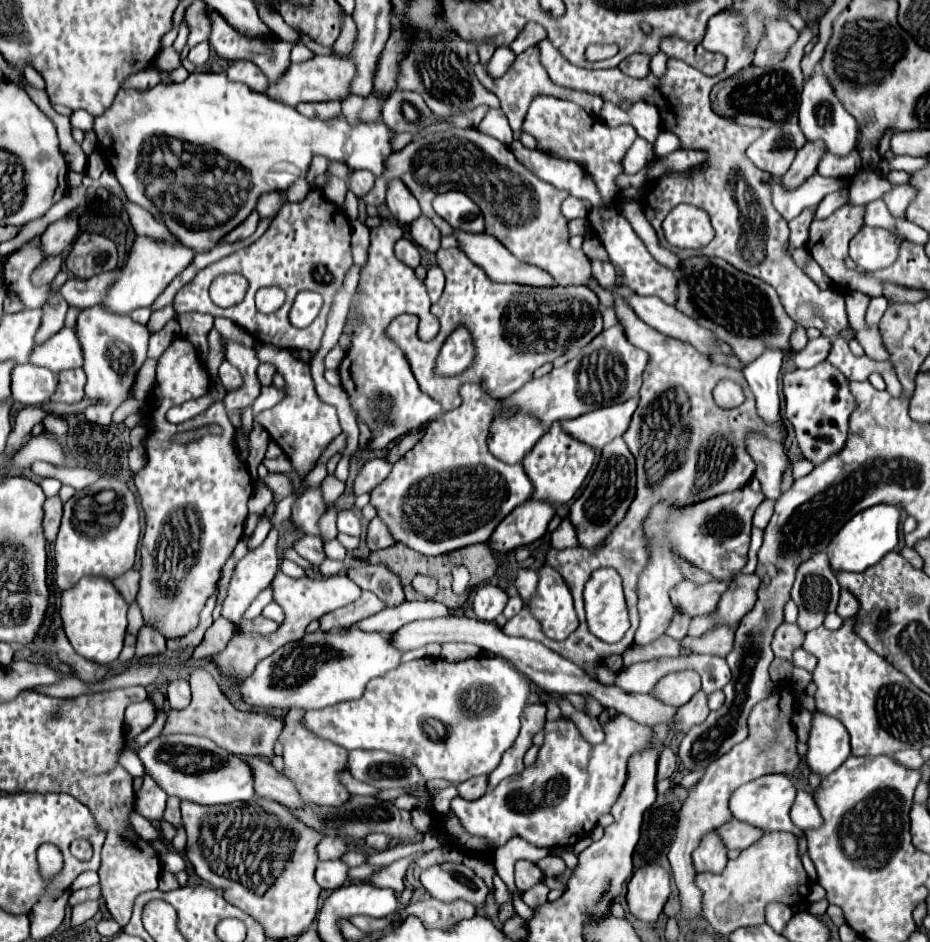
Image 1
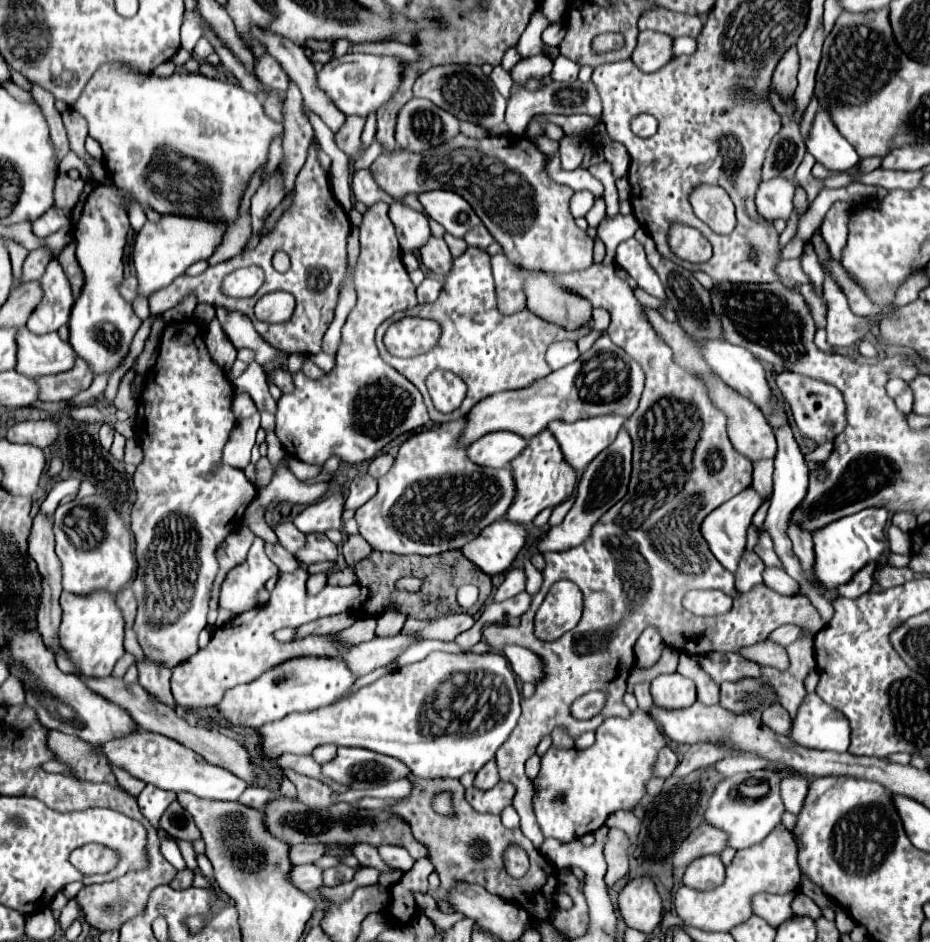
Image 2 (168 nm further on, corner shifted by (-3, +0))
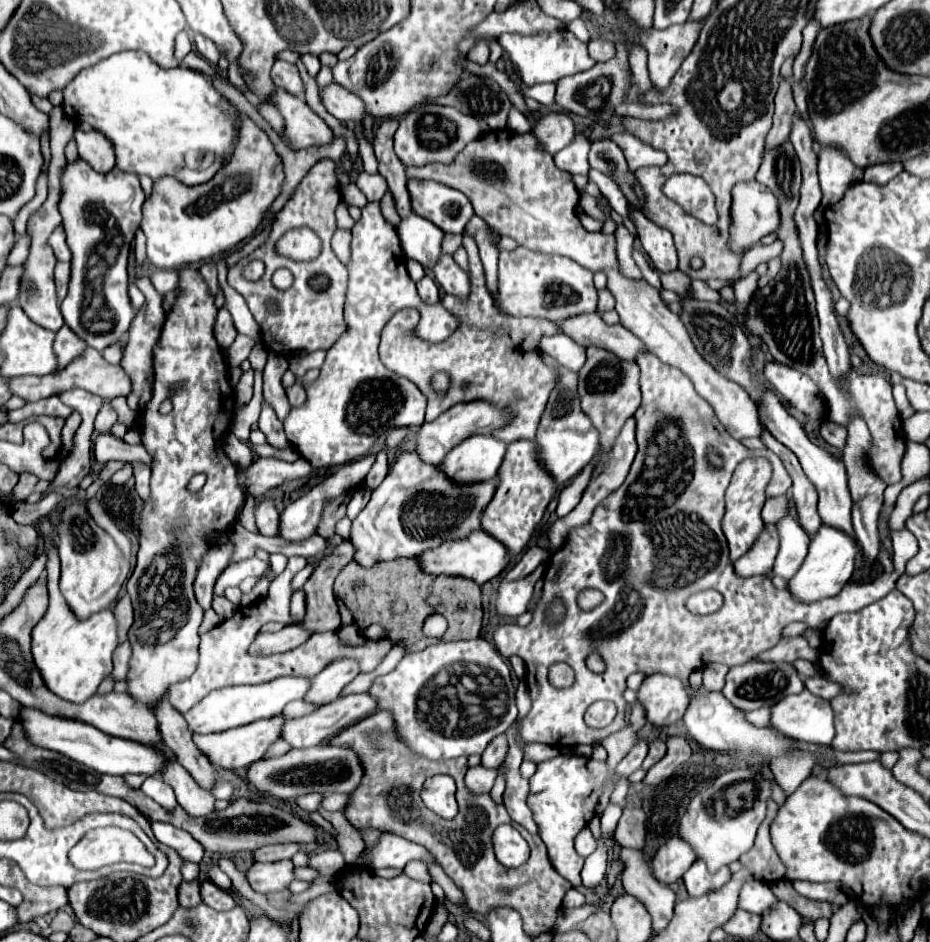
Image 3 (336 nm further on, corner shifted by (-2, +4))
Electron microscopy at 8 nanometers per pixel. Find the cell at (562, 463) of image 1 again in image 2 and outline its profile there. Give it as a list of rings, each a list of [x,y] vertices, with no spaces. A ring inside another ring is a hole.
[[[549,431],[537,433],[533,439],[529,439],[527,449],[523,449],[523,453],[519,453],[515,461],[511,461],[511,471],[515,473],[515,505],[507,509],[505,519],[523,527],[531,523],[535,515],[541,513],[545,507],[557,507],[559,503],[569,499],[577,485],[575,469],[565,463],[559,443]]]

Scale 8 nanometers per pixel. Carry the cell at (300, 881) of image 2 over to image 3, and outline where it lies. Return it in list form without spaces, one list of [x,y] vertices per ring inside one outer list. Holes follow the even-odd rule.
[[[278,861],[278,863],[254,863],[246,871],[248,883],[258,893],[278,893],[288,889],[294,881],[294,863]]]

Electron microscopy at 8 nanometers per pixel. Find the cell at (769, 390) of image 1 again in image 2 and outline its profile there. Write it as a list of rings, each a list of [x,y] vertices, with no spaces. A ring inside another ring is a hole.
[[[773,399],[777,405],[777,413],[771,419],[771,425],[775,425],[775,437],[777,437],[777,455],[775,455],[775,473],[773,473],[773,497],[771,497],[771,505],[767,511],[767,519],[761,527],[761,531],[771,533],[773,545],[775,545],[775,553],[783,563],[783,569],[787,571],[789,577],[793,577],[799,583],[800,592],[806,595],[811,603],[817,608],[821,618],[828,623],[833,615],[834,608],[831,601],[822,597],[819,589],[815,589],[815,585],[811,585],[811,581],[807,581],[807,577],[803,577],[803,567],[799,565],[799,559],[795,557],[795,553],[791,553],[791,539],[787,537],[787,525],[791,519],[791,513],[795,511],[795,505],[799,505],[799,501],[803,501],[803,497],[807,495],[807,485],[809,485],[809,477],[807,477],[807,467],[803,465],[803,453],[793,437],[789,419],[783,413],[783,403],[779,399]]]

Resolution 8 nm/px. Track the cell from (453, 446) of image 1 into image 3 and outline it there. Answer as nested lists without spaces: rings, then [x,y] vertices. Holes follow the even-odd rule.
[[[416,449],[400,451],[384,481],[372,491],[368,505],[352,521],[350,541],[356,547],[354,561],[374,565],[396,557],[418,557],[444,541],[462,539],[480,529],[480,517],[492,501],[498,479],[480,483],[456,483],[438,465],[424,463]]]

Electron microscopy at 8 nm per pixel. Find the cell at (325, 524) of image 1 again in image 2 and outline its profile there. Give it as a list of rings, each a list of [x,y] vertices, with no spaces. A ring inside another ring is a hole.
[[[311,533],[307,535],[307,543],[303,545],[303,549],[299,553],[295,553],[297,561],[311,565],[311,563],[319,563],[319,561],[335,561],[339,555],[339,549],[335,543],[331,543],[327,537],[323,537],[323,533]]]

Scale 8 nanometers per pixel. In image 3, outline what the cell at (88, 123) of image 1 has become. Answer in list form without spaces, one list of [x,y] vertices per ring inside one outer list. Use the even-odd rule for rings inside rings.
[[[80,129],[74,131],[74,141],[78,145],[78,155],[98,173],[110,173],[114,169],[114,151],[102,133],[90,131],[84,133]]]

